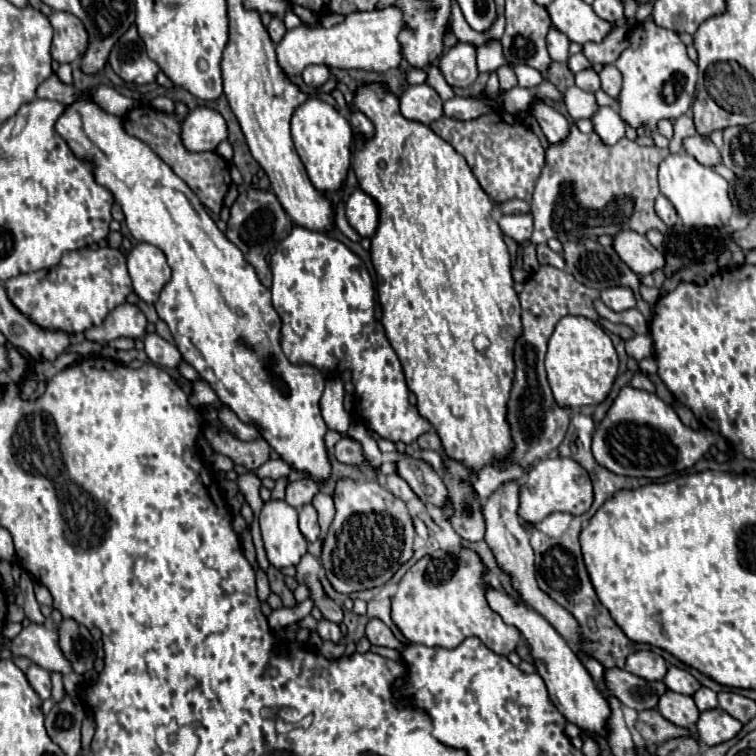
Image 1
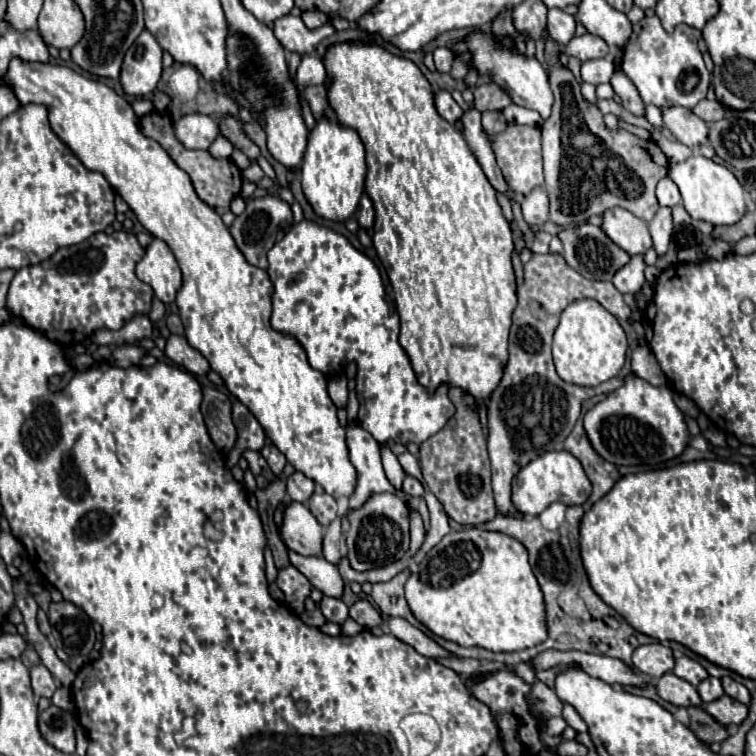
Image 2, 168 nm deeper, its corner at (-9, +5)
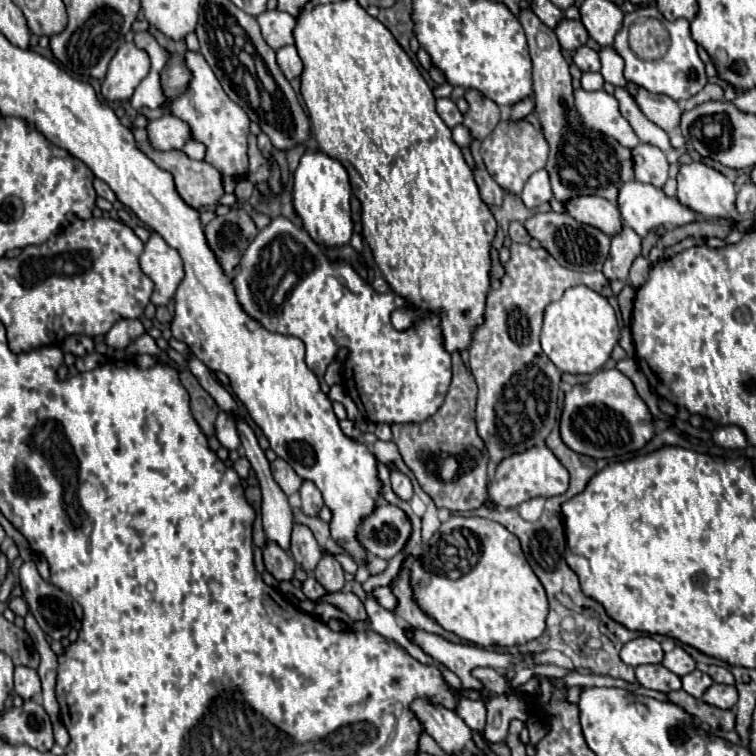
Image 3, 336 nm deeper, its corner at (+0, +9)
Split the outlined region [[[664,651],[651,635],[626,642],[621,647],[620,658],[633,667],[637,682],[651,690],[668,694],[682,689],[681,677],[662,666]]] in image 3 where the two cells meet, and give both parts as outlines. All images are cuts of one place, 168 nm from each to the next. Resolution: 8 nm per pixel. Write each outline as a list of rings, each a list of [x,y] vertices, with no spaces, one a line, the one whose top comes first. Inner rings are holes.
[[[645,635],[626,642],[621,647],[620,658],[635,669],[644,664],[662,664],[663,652],[657,640],[651,635]]]
[[[644,664],[634,670],[637,682],[645,688],[665,694],[682,689],[681,677],[662,664]]]

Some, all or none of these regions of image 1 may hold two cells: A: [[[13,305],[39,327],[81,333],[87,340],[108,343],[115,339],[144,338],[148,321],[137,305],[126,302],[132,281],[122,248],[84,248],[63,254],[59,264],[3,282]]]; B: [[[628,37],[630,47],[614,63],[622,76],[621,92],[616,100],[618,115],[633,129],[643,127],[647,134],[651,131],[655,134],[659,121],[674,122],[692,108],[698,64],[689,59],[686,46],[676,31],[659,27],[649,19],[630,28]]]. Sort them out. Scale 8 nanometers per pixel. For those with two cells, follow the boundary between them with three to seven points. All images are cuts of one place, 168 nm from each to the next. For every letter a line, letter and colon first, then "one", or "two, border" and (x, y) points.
A: two, border (125, 302), (118, 303), (99, 323), (83, 331)
B: one

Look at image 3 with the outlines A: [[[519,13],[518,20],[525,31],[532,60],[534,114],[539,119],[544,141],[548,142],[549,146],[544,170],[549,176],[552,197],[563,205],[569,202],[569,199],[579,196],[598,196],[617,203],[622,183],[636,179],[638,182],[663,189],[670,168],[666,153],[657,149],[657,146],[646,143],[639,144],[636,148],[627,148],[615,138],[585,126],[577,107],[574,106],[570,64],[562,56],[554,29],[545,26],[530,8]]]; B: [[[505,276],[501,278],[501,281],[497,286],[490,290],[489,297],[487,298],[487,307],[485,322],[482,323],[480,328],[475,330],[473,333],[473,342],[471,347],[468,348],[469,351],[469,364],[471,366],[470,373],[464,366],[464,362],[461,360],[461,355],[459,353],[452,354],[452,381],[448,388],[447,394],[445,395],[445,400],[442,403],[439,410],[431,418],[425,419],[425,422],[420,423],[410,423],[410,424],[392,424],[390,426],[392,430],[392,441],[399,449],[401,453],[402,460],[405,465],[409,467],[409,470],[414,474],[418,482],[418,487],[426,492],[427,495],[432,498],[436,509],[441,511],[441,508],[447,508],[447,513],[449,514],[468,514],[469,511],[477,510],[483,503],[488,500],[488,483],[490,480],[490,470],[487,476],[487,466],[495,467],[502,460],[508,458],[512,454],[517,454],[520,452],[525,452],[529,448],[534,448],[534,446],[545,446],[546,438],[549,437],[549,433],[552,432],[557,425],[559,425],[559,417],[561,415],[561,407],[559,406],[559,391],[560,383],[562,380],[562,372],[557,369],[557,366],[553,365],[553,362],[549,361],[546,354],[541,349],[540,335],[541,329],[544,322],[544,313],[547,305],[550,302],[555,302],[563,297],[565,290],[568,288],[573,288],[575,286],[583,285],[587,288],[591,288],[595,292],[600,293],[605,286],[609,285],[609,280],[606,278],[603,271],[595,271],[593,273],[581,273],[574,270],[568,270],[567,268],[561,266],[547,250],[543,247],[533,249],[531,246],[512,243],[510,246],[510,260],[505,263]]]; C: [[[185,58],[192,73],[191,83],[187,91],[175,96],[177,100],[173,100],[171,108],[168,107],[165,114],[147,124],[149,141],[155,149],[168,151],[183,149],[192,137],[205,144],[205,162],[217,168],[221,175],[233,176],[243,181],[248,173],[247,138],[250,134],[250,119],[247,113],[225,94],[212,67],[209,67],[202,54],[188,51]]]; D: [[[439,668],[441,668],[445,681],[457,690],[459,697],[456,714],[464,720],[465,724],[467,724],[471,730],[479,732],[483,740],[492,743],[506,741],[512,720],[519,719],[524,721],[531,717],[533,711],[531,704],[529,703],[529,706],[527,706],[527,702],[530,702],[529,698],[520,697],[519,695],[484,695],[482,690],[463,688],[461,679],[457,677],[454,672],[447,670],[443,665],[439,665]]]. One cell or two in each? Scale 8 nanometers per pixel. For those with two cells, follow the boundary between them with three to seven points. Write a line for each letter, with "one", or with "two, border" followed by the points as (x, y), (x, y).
A: two, border (632, 149), (633, 173), (636, 178)
B: two, border (472, 373), (477, 387), (474, 413), (476, 432), (484, 444), (491, 465)
C: two, border (167, 111), (172, 112), (183, 120), (188, 125), (192, 136)
D: two, border (459, 696), (469, 699), (480, 699), (484, 704), (485, 724), (483, 732), (486, 739)

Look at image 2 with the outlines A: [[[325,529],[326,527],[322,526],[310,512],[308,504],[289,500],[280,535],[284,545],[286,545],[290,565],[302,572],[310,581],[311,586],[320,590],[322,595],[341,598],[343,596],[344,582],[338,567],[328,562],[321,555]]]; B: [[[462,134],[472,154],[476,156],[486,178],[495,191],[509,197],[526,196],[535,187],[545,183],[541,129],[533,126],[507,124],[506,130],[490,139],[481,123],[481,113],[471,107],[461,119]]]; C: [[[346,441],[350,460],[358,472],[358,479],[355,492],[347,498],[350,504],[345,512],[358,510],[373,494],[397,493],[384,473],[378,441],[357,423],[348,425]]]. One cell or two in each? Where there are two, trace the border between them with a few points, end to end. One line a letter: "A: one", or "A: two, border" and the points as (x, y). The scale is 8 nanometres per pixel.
A: two, border (287, 549), (289, 548), (302, 555), (320, 555)
B: two, border (490, 139), (490, 146), (496, 163), (500, 168), (505, 184), (514, 195)
C: one

